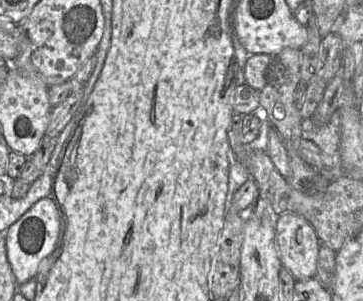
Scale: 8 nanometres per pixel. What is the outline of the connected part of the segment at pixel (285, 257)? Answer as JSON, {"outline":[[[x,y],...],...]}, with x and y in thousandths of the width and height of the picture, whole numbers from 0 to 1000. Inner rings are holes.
{"outline":[[[780,708],[760,731],[758,801],[777,887],[785,887],[815,934],[871,920],[884,801],[862,751],[829,714]]]}

